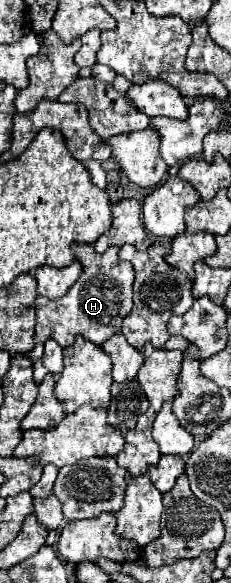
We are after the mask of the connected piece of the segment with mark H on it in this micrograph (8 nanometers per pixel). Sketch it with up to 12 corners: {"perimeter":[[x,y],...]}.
{"perimeter":[[75,244],[83,274],[59,300],[37,298],[35,346],[101,344],[133,308],[135,272],[119,248]]}

